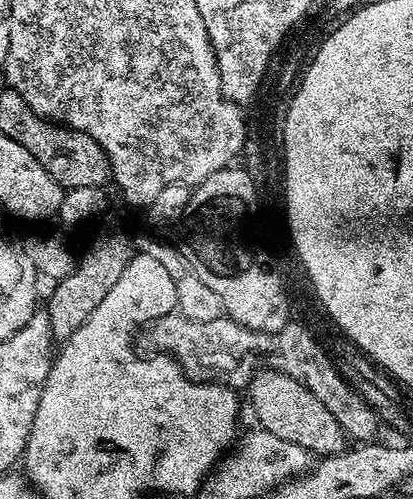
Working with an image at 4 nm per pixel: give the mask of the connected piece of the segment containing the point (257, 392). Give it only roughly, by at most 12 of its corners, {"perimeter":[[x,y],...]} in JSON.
{"perimeter":[[260,368],[246,392],[259,429],[312,456],[345,449],[344,429],[298,380]]}

